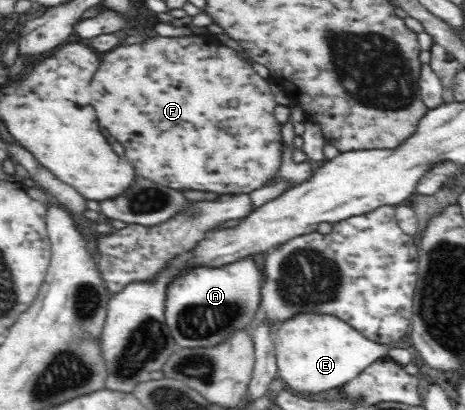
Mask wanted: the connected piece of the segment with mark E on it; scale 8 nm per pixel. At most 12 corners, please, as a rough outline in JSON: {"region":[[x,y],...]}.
{"region":[[332,315],[275,330],[278,374],[300,392],[338,389],[392,346]]}

